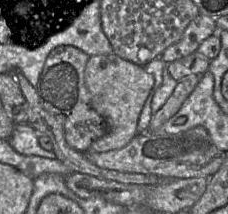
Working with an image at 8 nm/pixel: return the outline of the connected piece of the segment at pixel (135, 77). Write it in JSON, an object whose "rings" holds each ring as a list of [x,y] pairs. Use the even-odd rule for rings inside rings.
{"rings":[[[114,53],[90,56],[85,68],[85,84],[97,113],[105,120],[107,133],[94,141],[88,152],[108,152],[125,147],[138,134],[137,123],[145,100],[154,86],[154,77],[142,66],[122,59]]]}

